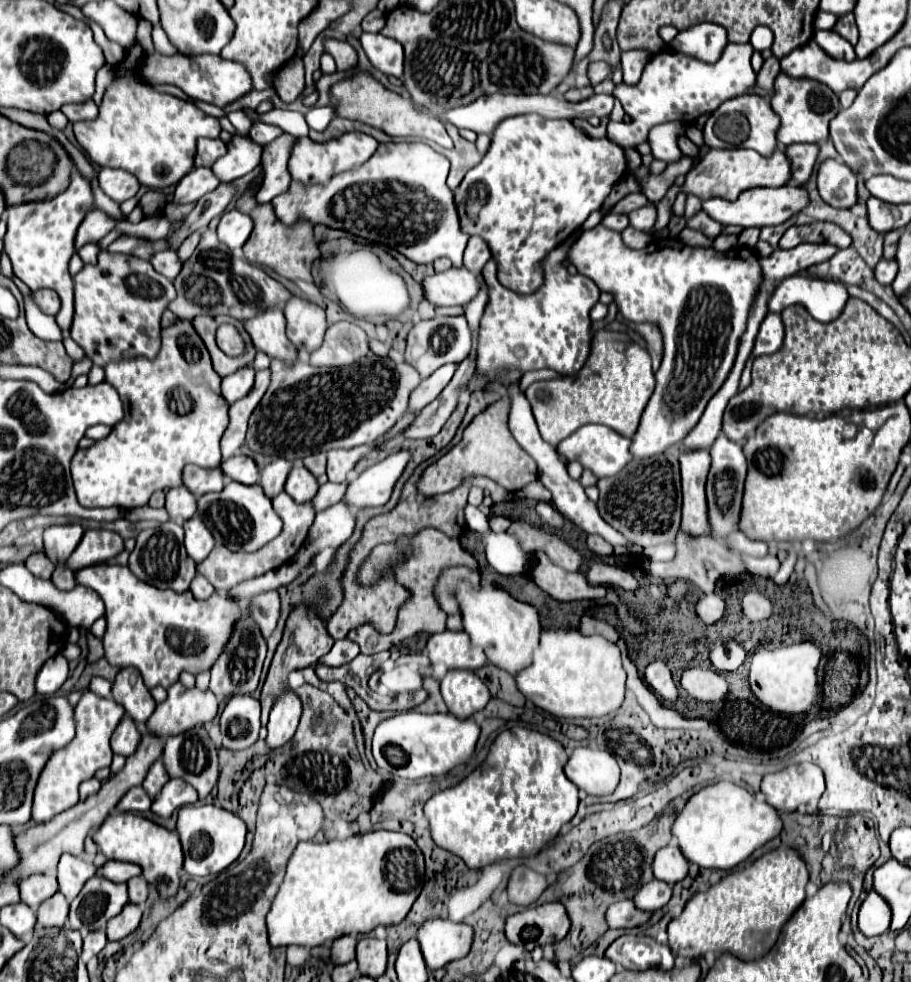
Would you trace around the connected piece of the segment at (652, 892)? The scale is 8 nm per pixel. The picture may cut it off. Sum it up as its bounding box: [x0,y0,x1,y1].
[632,879,672,913]

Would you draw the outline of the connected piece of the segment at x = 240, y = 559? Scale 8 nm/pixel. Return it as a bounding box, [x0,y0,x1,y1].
[198,491,316,591]

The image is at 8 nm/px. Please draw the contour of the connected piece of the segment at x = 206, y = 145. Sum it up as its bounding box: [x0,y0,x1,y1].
[196,139,228,167]

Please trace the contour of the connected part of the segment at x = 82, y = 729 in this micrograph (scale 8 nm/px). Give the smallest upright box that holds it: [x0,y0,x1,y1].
[32,691,124,823]

